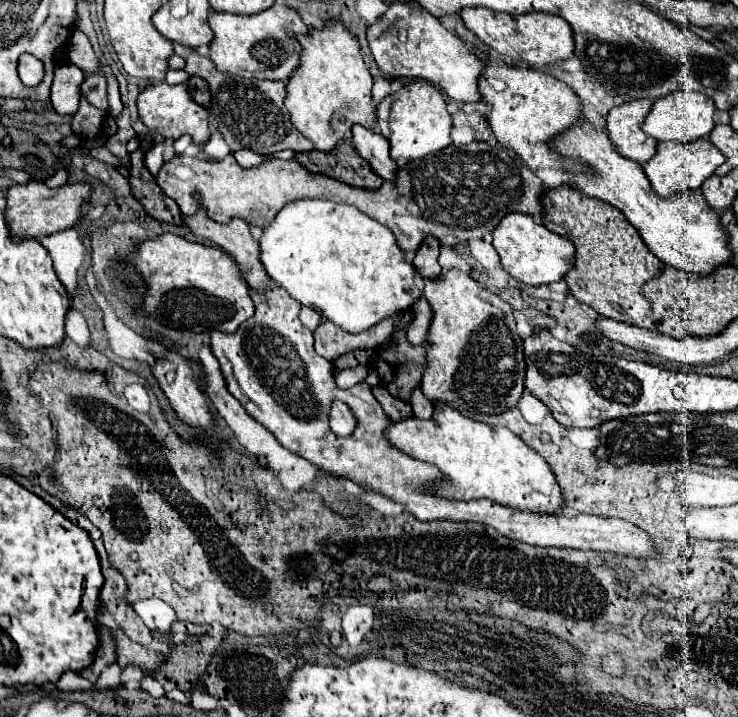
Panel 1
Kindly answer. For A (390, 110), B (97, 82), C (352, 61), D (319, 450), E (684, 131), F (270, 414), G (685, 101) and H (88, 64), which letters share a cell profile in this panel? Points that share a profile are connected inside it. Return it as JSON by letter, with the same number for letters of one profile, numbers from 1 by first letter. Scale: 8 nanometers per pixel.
{"A":1,"B":2,"C":3,"D":4,"E":5,"F":4,"G":5,"H":6}

